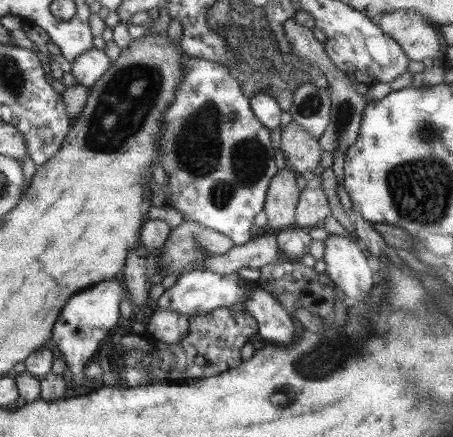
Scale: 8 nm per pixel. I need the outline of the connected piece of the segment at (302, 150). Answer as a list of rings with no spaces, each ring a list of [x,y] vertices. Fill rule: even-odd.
[[[294,119],[281,130],[281,149],[287,165],[298,174],[316,170],[324,153],[319,139],[313,137]]]

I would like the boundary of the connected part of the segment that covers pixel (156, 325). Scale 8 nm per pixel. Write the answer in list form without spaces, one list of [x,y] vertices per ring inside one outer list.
[[[156,308],[147,322],[147,334],[166,344],[176,344],[188,332],[190,321],[190,317],[175,310]]]

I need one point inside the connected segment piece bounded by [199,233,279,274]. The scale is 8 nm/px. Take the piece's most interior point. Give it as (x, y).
(261, 250)

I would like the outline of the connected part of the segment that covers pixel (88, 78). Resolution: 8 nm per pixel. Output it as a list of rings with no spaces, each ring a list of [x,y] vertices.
[[[95,49],[73,63],[72,74],[77,84],[94,88],[110,72],[113,64],[112,58],[104,50]]]

